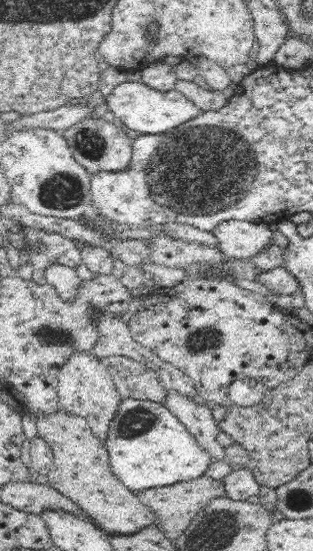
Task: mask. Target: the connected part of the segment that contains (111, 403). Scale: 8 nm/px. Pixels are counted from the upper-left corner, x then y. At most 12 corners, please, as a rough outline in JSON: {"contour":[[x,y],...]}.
{"contour":[[76,351],[59,373],[70,416],[108,439],[124,399],[96,352]]}

